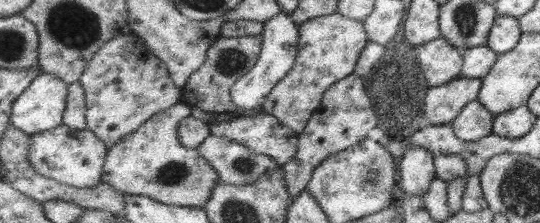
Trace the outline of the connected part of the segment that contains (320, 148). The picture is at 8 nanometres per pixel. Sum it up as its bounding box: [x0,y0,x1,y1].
[284,75,379,199]

